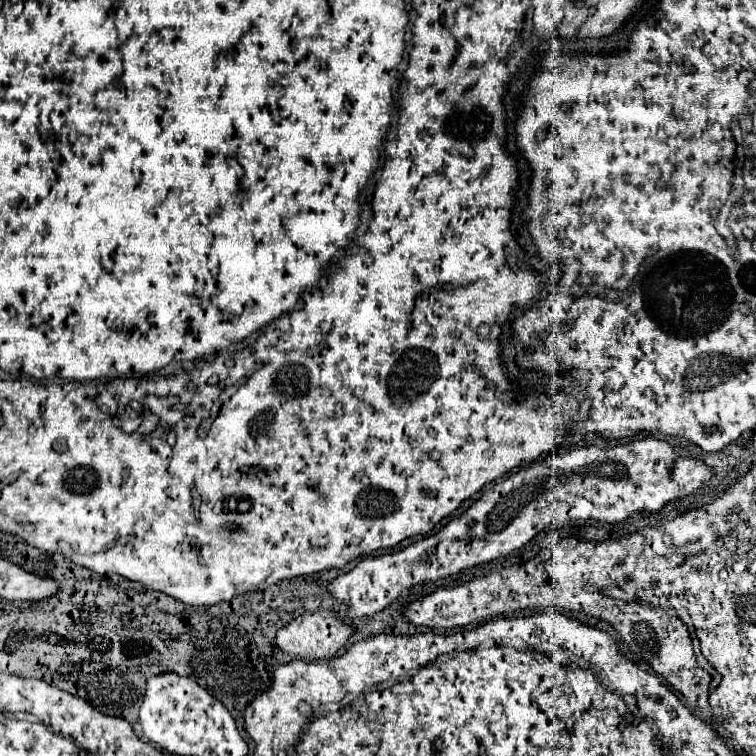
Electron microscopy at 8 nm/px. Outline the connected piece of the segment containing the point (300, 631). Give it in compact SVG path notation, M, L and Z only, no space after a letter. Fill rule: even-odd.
M317 611L309 615L301 615L293 619L287 627L283 627L277 633L277 645L281 651L295 659L307 659L307 661L319 661L319 659L329 659L333 657L349 639L351 627L343 625L331 611Z

